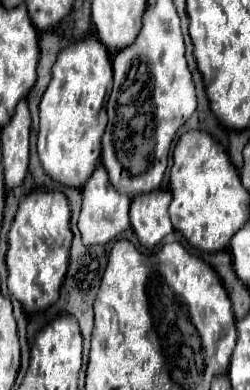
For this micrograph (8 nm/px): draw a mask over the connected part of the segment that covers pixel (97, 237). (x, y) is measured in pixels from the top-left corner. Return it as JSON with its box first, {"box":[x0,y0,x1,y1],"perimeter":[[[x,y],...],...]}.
{"box":[78,163,130,245],"perimeter":[[[102,163],[94,169],[90,179],[82,187],[82,197],[84,197],[84,201],[82,201],[82,213],[78,219],[78,229],[82,233],[84,245],[106,245],[108,241],[112,241],[116,235],[124,233],[130,227],[130,219],[128,219],[130,197],[124,193],[118,193],[110,185],[108,171],[104,169]]]}

